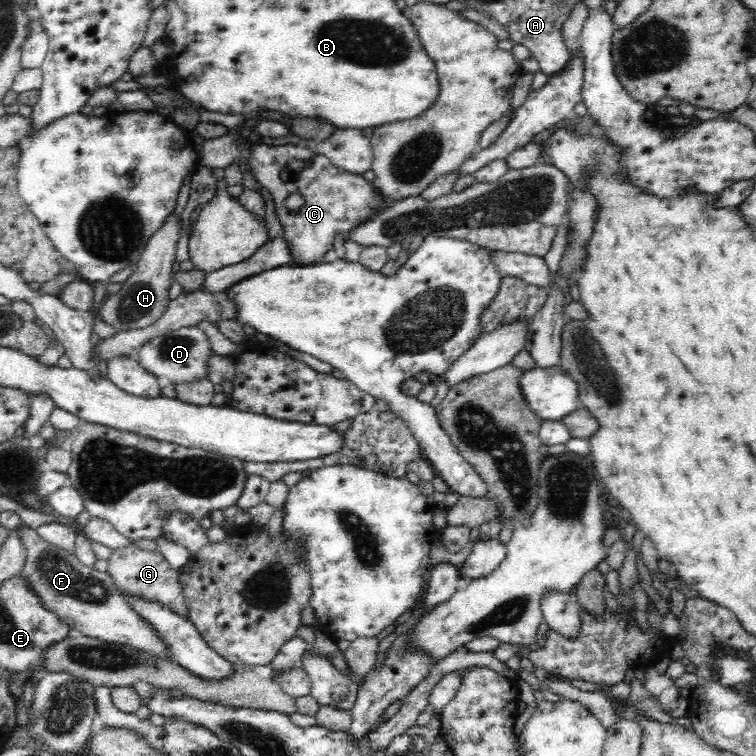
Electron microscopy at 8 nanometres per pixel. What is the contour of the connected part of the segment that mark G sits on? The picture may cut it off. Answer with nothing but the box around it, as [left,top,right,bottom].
[106,544,188,614]

